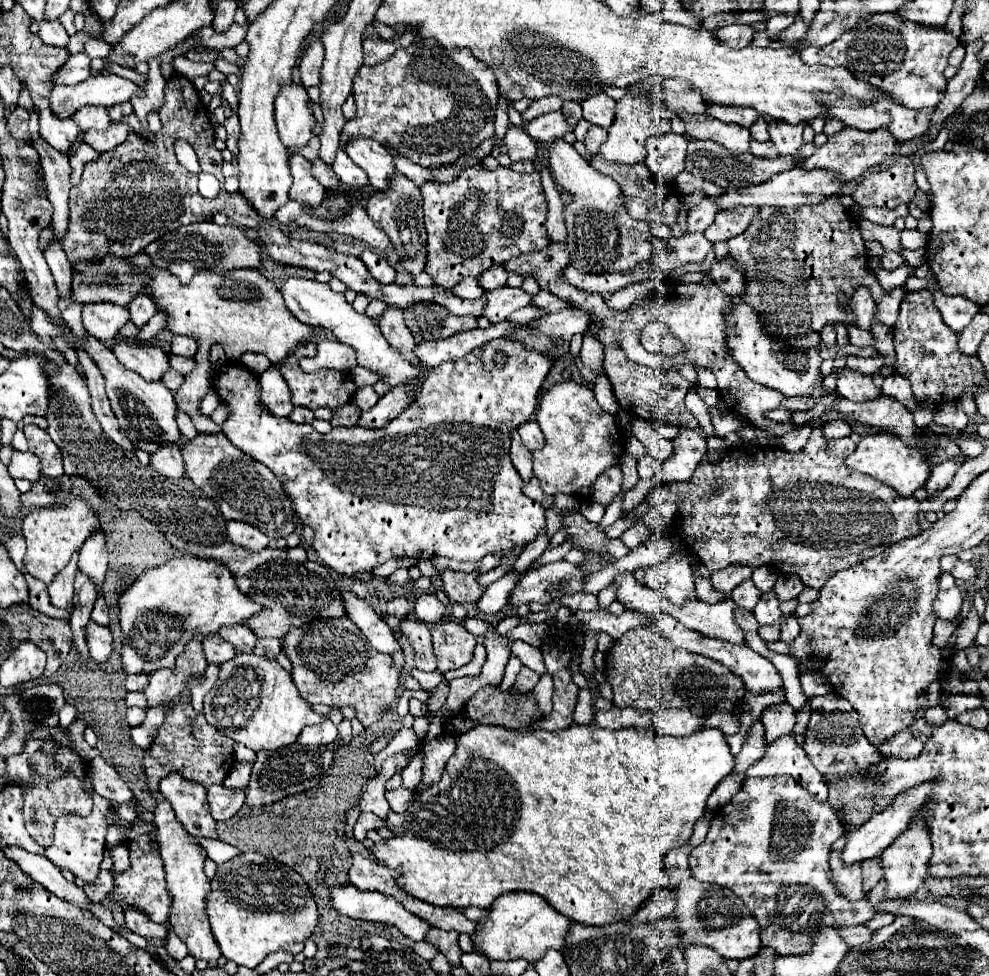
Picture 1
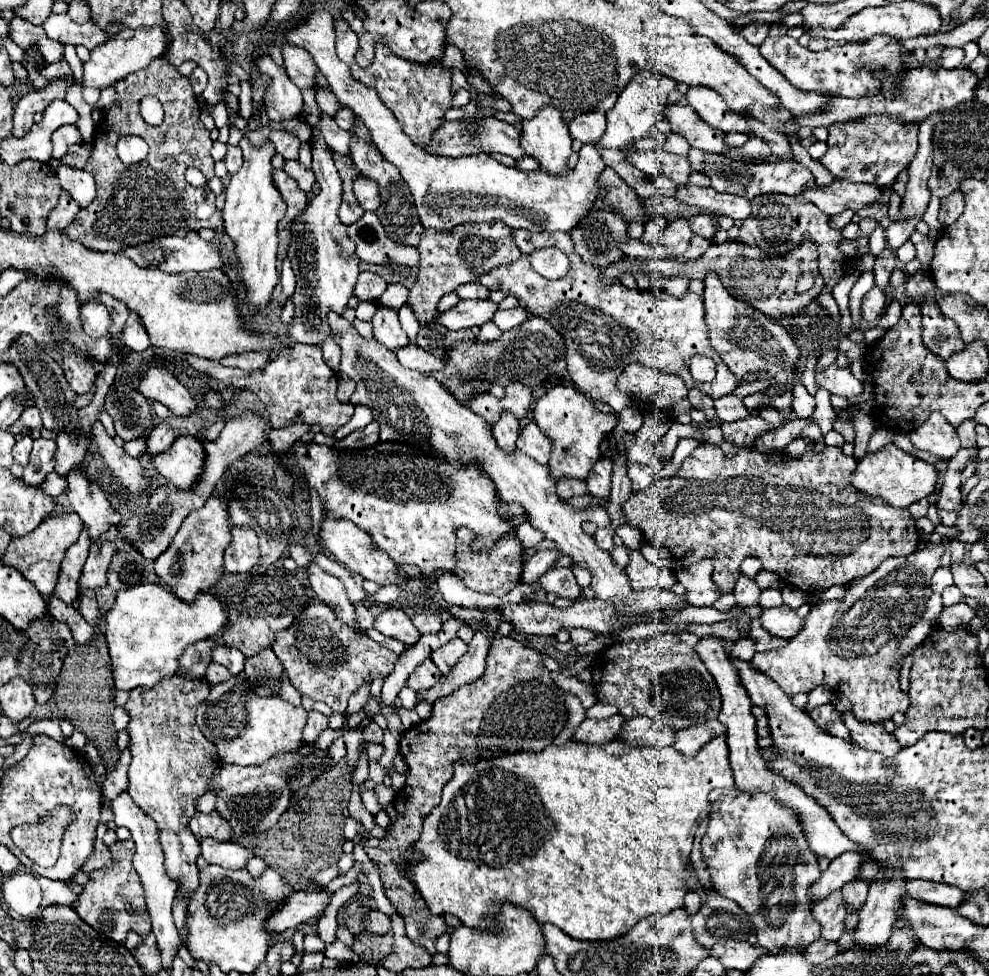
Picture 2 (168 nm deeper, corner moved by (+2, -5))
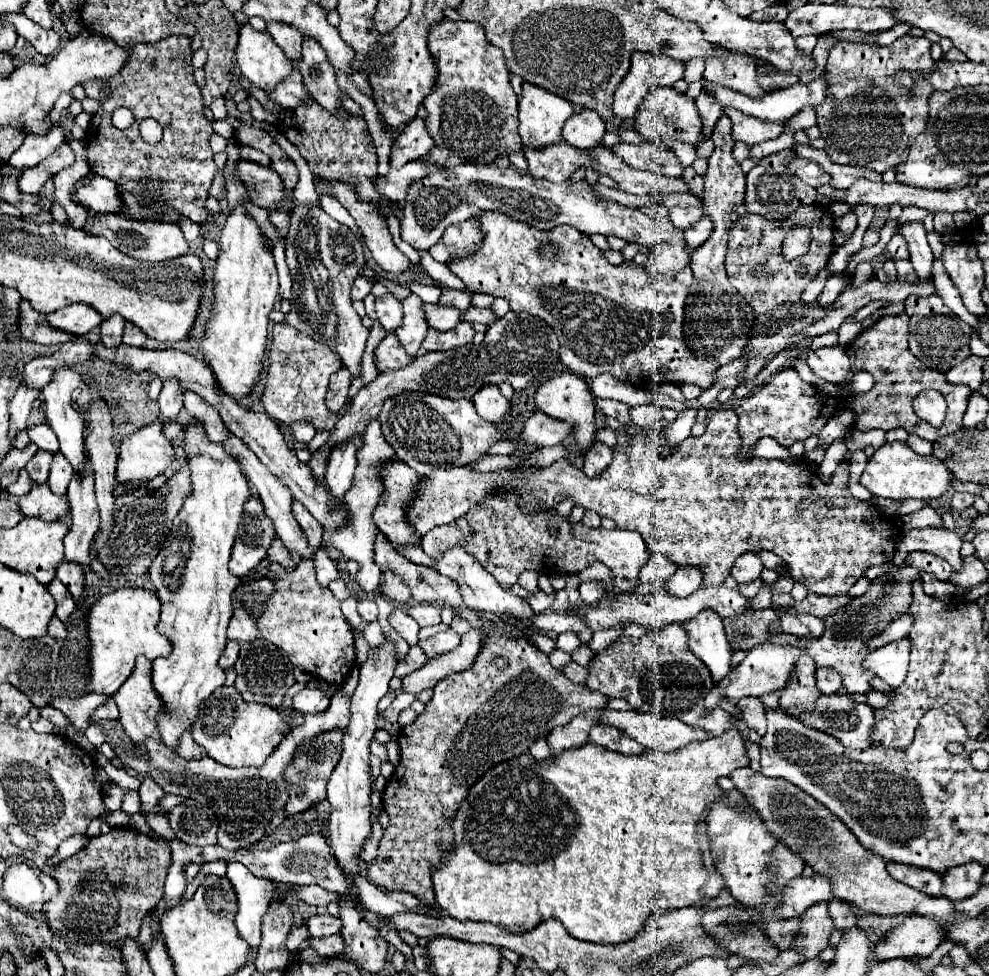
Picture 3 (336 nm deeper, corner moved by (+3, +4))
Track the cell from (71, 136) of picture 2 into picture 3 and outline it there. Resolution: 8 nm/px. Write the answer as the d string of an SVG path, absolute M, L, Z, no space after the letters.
M57 124L51 128L49 134L31 134L25 136L21 148L15 150L15 154L9 158L9 164L13 164L15 168L29 168L39 164L39 160L45 160L47 156L51 156L65 140L65 132L63 128Z

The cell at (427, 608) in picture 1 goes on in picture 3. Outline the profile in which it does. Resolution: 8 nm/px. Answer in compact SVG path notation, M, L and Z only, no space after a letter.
M415 604L409 608L411 618L415 618L415 622L425 628L425 626L435 626L441 622L441 608L439 606L431 606L431 604Z

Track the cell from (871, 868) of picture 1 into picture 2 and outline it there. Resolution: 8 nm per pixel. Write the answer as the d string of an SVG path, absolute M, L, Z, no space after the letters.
M860 879L850 881L846 887L842 887L842 897L844 903L848 905L848 911L858 911L866 901L866 893L868 893L868 883Z

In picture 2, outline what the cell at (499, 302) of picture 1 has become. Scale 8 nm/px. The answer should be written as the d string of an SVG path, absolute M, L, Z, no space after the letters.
M484 299L484 301L460 301L452 309L438 315L438 323L450 331L458 331L464 327L482 325L492 319L492 313L496 311L496 303Z

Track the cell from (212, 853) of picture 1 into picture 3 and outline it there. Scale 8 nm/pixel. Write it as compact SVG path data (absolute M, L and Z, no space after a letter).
M237 862L228 863L226 876L239 896L239 916L235 918L235 924L239 934L251 944L251 950L255 950L261 942L261 924L267 908L279 902L291 904L293 892L287 886L281 888L269 878L253 876Z

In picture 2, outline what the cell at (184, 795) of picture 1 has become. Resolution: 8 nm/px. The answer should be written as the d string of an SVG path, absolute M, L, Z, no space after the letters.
M204 839L200 847L202 847L202 857L210 865L220 865L226 869L246 869L246 863L254 857L246 847L232 841L218 843L214 839Z

